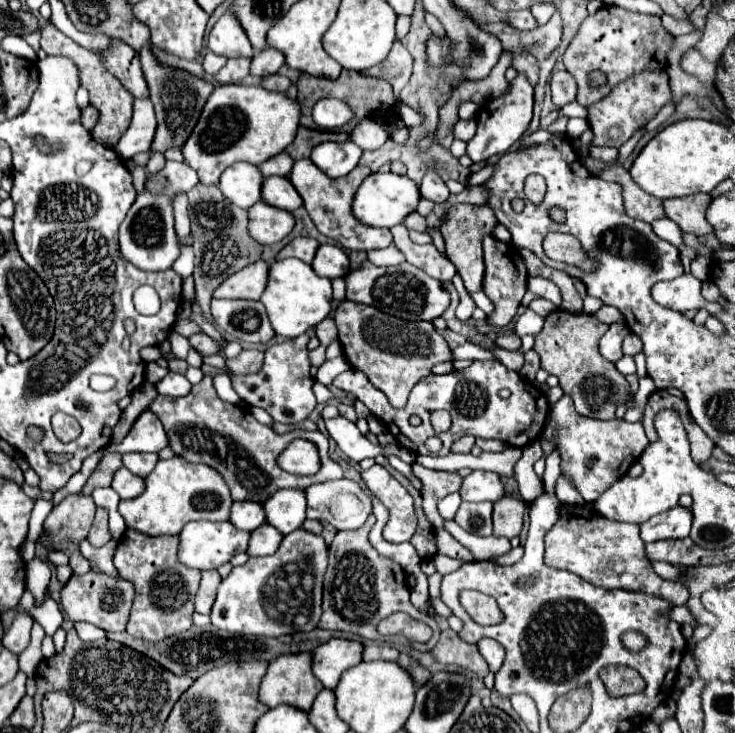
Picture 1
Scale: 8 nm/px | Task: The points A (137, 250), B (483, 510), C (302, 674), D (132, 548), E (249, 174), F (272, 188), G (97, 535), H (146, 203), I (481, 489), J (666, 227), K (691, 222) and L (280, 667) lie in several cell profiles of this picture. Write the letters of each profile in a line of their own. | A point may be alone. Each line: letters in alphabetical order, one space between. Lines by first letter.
A H
B
C L
D
E
F
G
I
J
K

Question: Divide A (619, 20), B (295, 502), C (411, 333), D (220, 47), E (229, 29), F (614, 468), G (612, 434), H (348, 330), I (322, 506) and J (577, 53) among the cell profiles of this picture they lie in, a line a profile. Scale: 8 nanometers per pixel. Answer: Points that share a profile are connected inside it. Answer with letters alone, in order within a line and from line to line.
A J
B
C H
D E
F G
I

